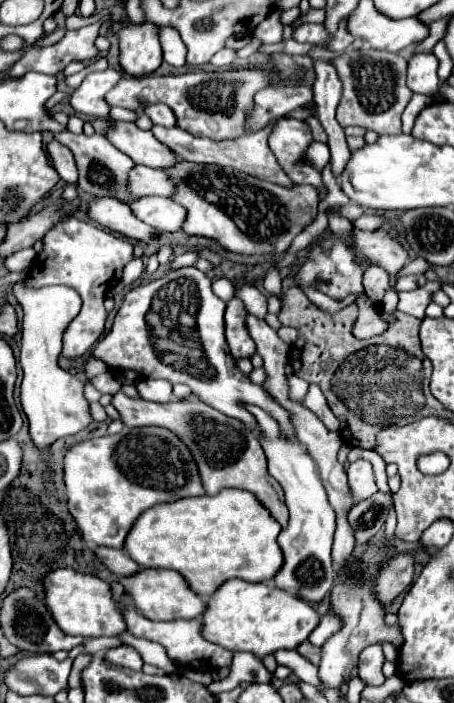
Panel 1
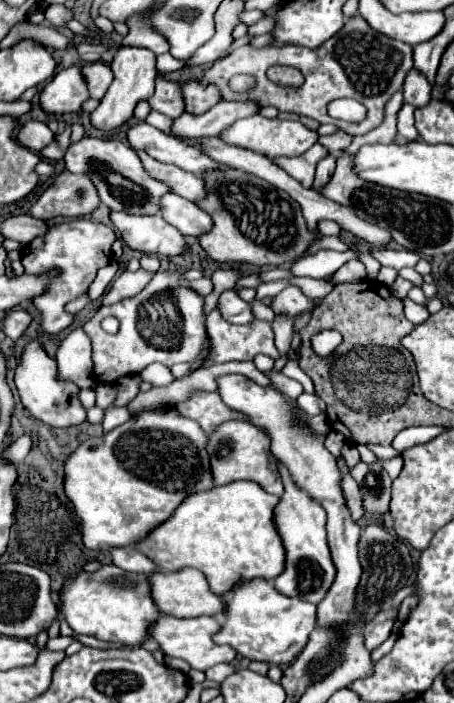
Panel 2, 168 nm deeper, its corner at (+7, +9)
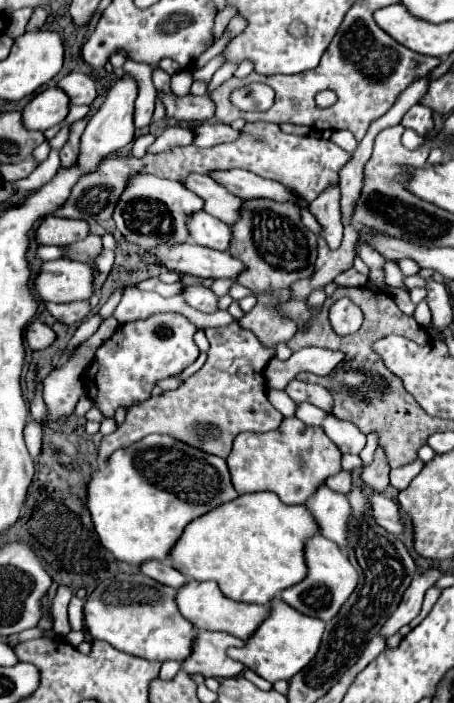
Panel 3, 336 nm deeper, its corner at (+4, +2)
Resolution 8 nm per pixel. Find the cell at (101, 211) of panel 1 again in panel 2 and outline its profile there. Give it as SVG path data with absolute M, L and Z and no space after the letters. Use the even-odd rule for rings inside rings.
M110 212L112 224L118 228L122 240L142 252L170 258L184 252L184 236L158 216L140 216L128 212Z

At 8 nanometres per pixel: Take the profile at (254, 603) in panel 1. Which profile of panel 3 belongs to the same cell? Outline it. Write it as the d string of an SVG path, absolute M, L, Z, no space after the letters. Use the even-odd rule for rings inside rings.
M273 599L271 615L261 623L255 635L247 639L245 647L231 649L227 653L271 683L279 679L289 681L295 673L299 673L305 665L309 665L309 661L317 655L323 629L325 629L325 623L321 619L301 615L299 611L283 603L281 599Z

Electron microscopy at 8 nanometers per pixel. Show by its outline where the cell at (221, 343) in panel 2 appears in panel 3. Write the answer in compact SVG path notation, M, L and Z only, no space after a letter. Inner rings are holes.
M237 321L225 327L205 329L205 335L209 339L207 363L177 391L167 391L165 395L151 397L139 407L131 407L125 423L115 433L103 437L99 445L99 463L107 463L117 449L129 447L151 433L169 435L181 443L225 459L229 457L233 439L239 433L263 433L281 425L283 415L269 403L263 377L263 371L275 351L263 347L259 339L251 331L243 329Z

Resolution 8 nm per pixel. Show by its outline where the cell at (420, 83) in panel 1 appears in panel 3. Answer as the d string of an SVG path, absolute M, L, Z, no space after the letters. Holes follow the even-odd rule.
M415 105L407 111L407 115L403 115L401 125L405 129L413 129L421 137L427 137L433 133L433 111L423 105Z

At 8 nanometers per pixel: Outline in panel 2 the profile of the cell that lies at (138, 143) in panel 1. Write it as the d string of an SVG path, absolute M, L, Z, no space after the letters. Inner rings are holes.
M146 122L130 126L126 138L134 150L144 150L158 162L174 164L194 174L202 174L212 168L222 168L220 164L214 164L212 158L204 156L204 152L198 152L198 148L192 148L182 140L168 136Z

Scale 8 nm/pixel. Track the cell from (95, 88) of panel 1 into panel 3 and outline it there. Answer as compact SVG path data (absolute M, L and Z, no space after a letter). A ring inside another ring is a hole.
M57 87L45 89L37 93L25 107L23 107L23 127L29 131L47 131L49 127L61 123L67 117L69 99Z

